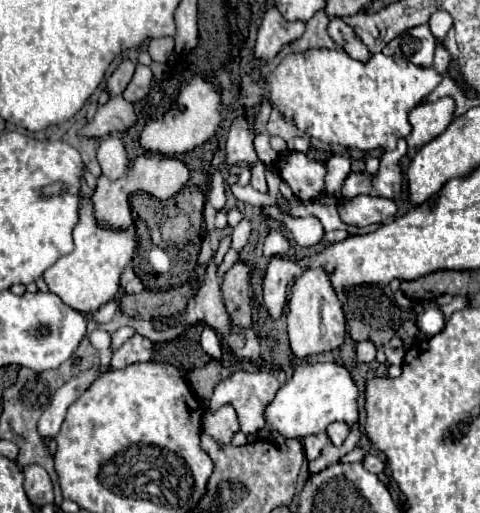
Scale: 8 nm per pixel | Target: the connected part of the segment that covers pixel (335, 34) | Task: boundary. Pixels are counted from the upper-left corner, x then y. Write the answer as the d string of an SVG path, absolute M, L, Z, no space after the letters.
M331 18L331 22L329 22L329 36L335 40L335 44L339 48L343 48L355 60L367 60L371 56L371 52L363 44L363 40L341 18Z

